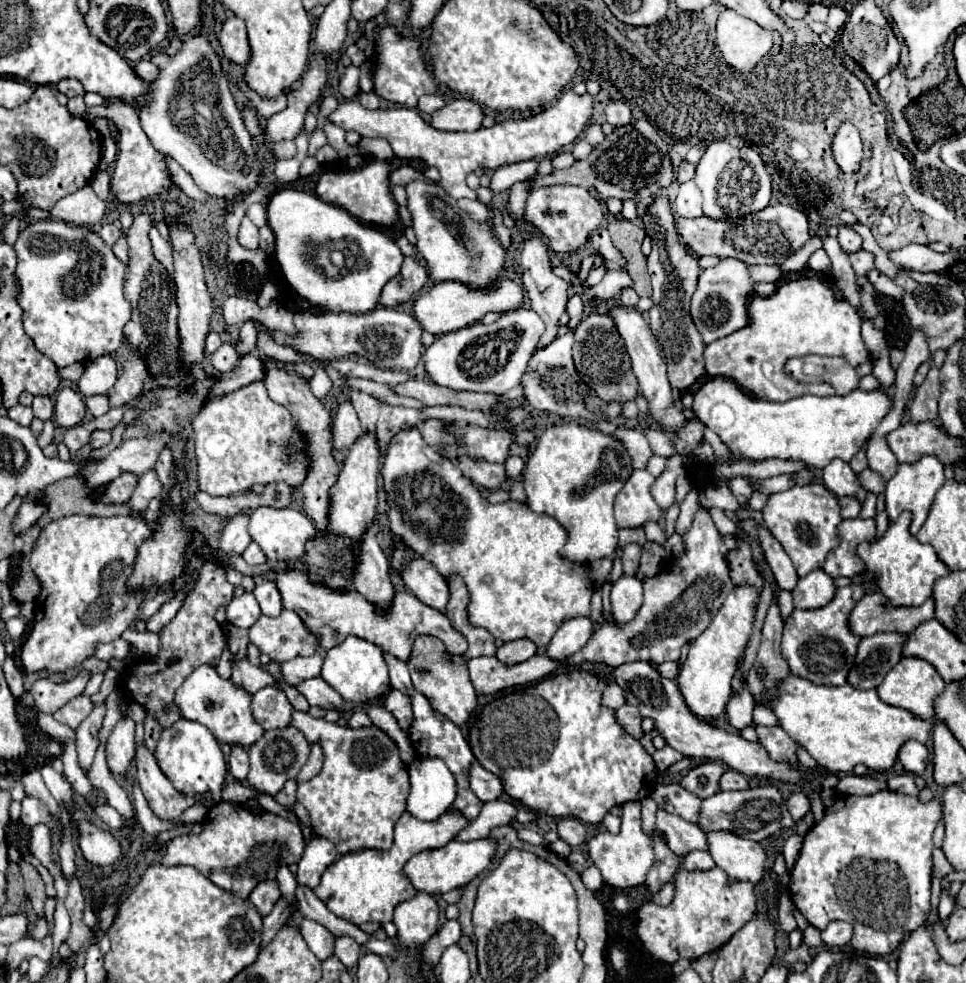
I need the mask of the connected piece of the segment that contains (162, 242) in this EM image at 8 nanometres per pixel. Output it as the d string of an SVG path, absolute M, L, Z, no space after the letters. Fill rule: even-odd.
M151 228L151 248L153 248L153 256L165 266L165 270L169 274L174 274L173 260L171 260L171 248L167 246L167 240L161 238L161 234L157 232L157 228Z

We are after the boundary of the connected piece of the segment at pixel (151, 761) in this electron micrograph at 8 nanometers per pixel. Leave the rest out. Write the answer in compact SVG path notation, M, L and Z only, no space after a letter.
M135 744L135 764L137 764L137 780L149 802L149 808L161 820L179 822L179 814L195 804L195 798L179 794L167 776L157 766L155 756L145 744Z

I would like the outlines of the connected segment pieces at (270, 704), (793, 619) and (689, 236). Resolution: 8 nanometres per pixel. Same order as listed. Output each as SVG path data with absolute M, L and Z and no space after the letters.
M265 686L253 694L255 720L265 728L287 728L293 720L293 706L283 690L277 686Z
M851 584L845 588L837 588L833 600L815 610L793 610L793 614L785 620L781 652L789 662L793 674L801 674L801 678L809 678L809 682L825 684L825 686L841 686L845 684L847 672L853 666L857 644L861 638L853 636L847 628L847 616L863 596L863 586Z
M785 204L767 206L761 212L735 220L711 220L707 216L693 220L677 218L677 232L697 256L713 254L719 258L739 258L747 264L783 264L811 240L805 214Z

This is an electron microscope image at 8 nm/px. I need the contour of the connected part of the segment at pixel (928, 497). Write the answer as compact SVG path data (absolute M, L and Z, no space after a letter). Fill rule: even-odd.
M925 454L921 456L917 462L901 462L895 476L887 482L887 490L885 490L885 500L887 500L887 514L889 520L895 520L903 510L913 512L913 522L911 522L911 534L917 534L919 528L925 524L927 514L931 510L931 504L935 500L935 494L939 492L939 488L947 482L945 480L945 466L943 462L935 456L935 454Z

